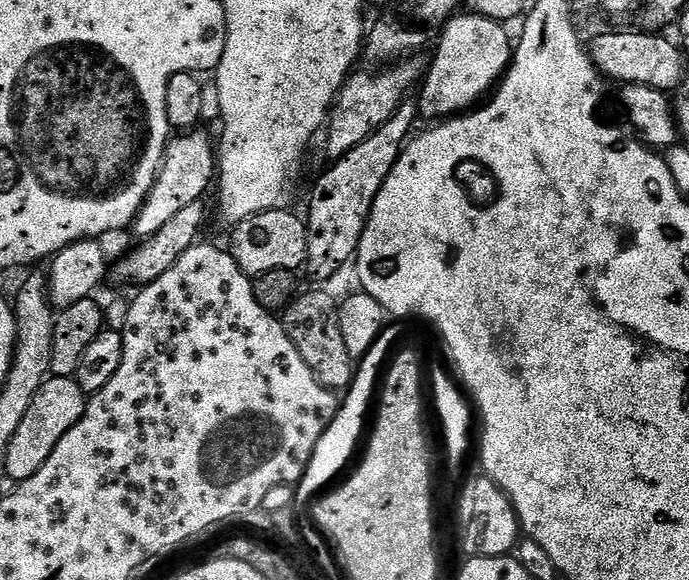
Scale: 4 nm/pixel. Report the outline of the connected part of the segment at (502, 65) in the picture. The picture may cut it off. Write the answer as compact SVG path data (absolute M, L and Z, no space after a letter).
M471 10L465 13L465 16L453 15L444 25L435 45L436 57L427 65L419 89L418 112L428 122L459 116L477 107L500 83L512 62L514 44L511 39L508 41L504 29L507 27L499 20L478 16Z

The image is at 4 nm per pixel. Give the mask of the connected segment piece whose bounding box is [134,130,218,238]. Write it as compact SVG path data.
M193 130L183 134L176 134L169 139L164 160L160 163L160 171L156 173L156 181L150 190L150 194L140 207L140 213L136 215L134 229L140 238L147 238L158 234L174 214L186 210L190 202L201 199L208 187L213 187L214 177L218 172L218 156L214 151L214 144L208 141L208 136L201 130Z

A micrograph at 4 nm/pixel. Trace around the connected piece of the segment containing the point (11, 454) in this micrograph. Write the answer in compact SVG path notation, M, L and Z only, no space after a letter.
M52 376L45 380L38 394L34 394L34 402L30 402L14 438L10 438L10 446L2 457L3 471L18 482L34 478L34 474L38 474L38 470L46 466L46 458L54 454L54 446L58 446L64 435L80 421L85 403L86 394L76 385L75 379Z

